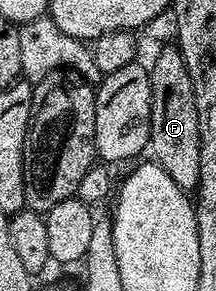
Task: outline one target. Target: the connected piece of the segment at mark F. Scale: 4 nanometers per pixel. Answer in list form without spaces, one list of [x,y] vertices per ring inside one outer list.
[[[179,47],[164,48],[156,56],[156,61],[150,64],[150,75],[152,77],[152,113],[150,114],[150,152],[153,152],[155,163],[162,166],[162,170],[166,170],[166,174],[170,174],[170,178],[174,178],[174,182],[179,188],[192,190],[199,185],[200,182],[200,119],[198,118],[198,110],[196,109],[196,99],[194,98],[194,82],[190,82],[190,74],[186,70],[186,62],[182,58]]]

